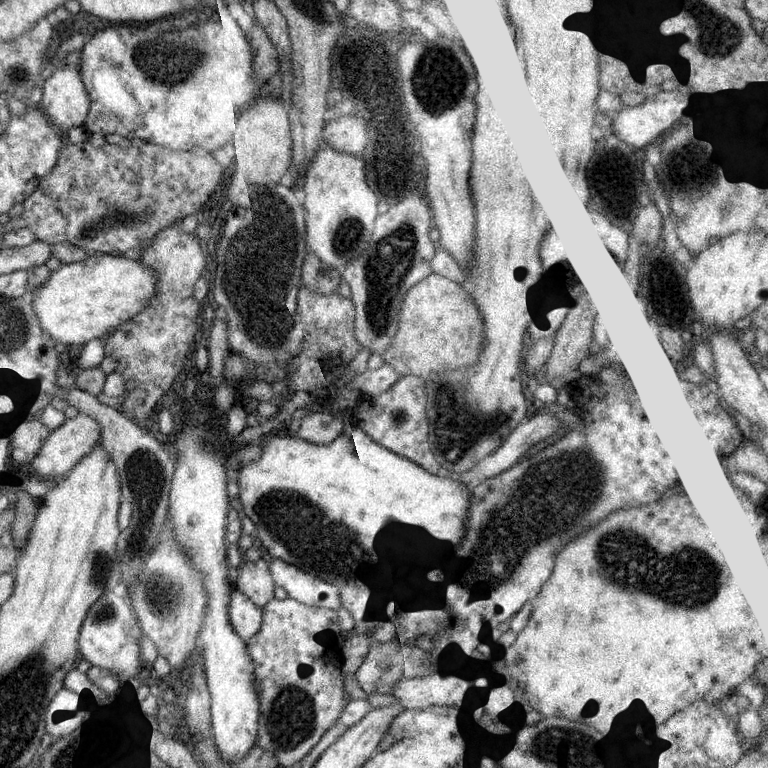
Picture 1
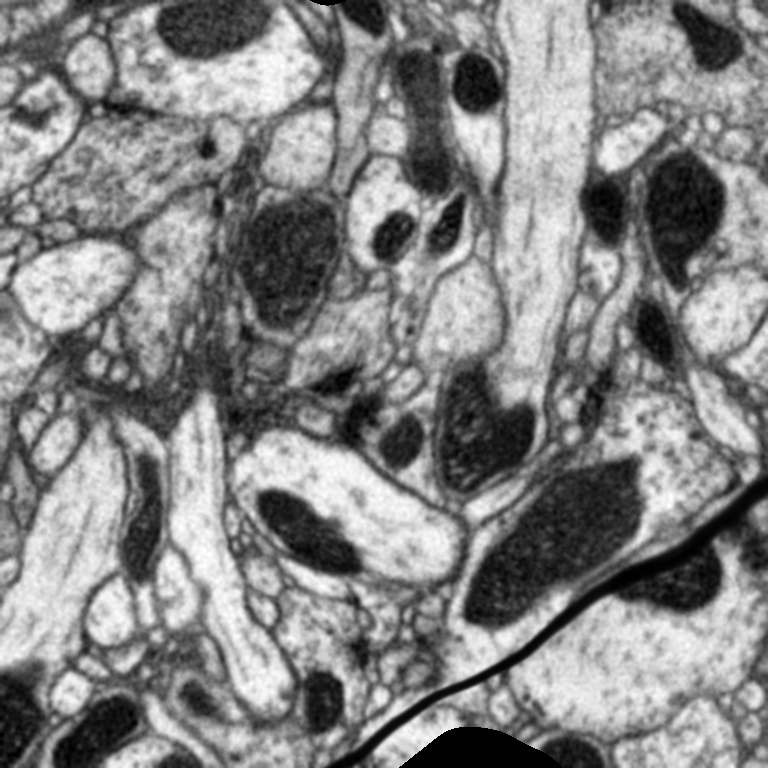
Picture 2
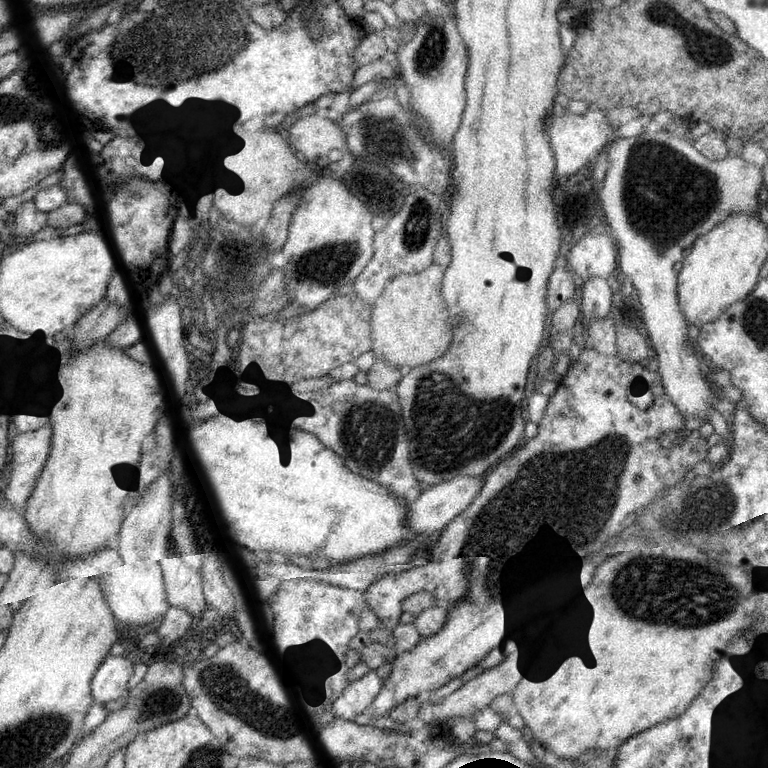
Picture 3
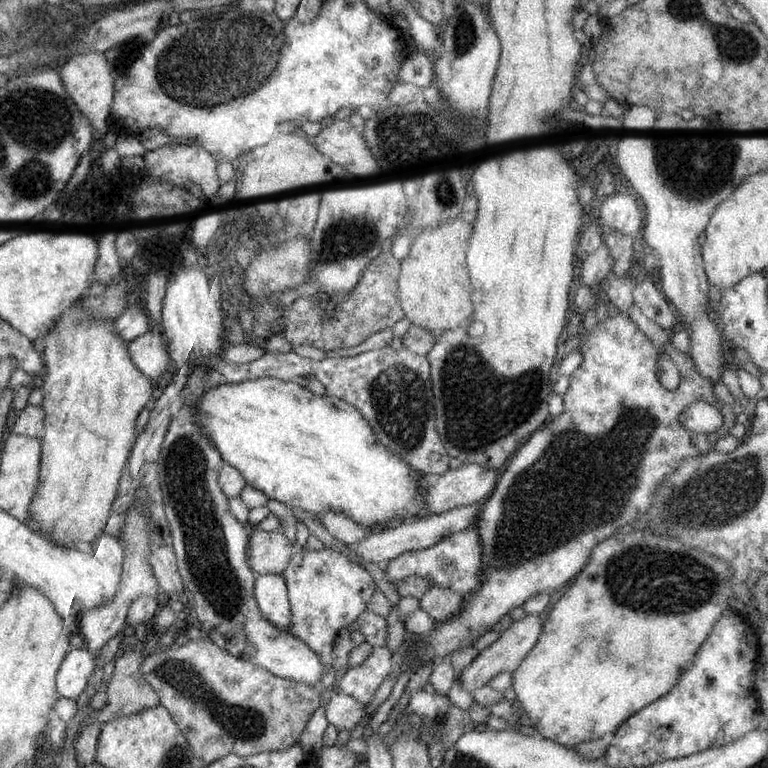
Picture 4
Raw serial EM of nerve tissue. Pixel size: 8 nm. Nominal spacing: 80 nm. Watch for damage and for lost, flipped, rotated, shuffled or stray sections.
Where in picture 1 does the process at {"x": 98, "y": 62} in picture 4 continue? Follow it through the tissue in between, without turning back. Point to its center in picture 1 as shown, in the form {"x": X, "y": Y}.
{"x": 64, "y": 98}

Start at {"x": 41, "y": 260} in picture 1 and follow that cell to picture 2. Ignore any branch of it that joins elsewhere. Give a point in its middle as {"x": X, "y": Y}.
{"x": 7, "y": 239}

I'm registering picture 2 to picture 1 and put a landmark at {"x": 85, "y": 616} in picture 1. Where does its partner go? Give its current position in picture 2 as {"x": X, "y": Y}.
{"x": 93, "y": 601}

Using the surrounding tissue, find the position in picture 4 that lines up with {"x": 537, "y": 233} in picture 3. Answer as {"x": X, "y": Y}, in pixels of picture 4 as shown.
{"x": 562, "y": 197}

